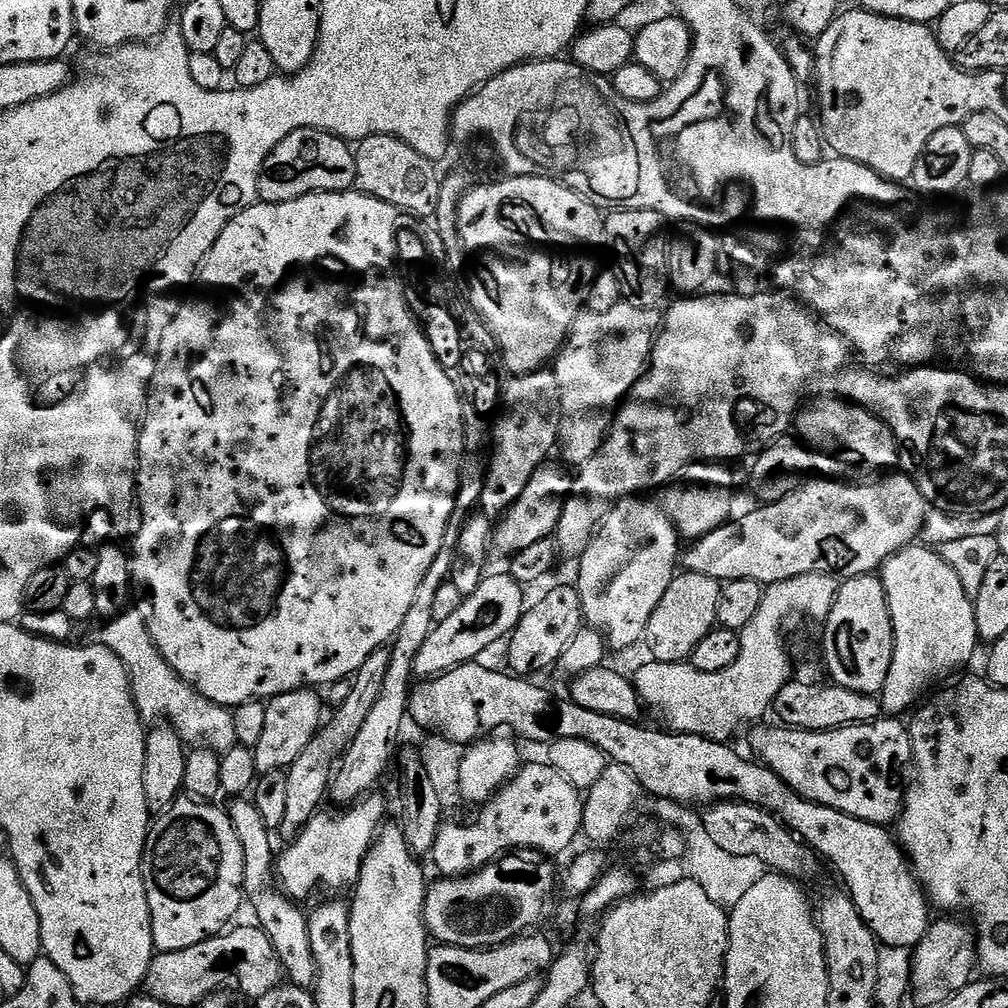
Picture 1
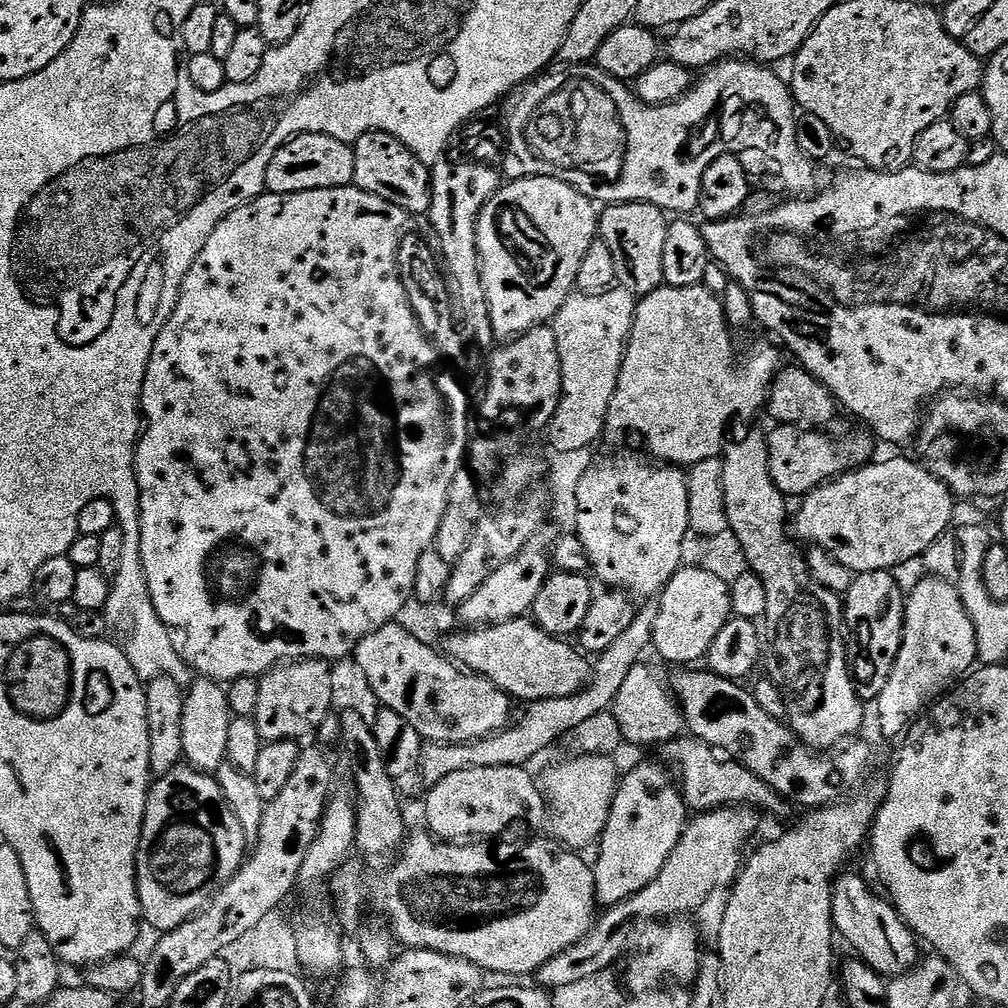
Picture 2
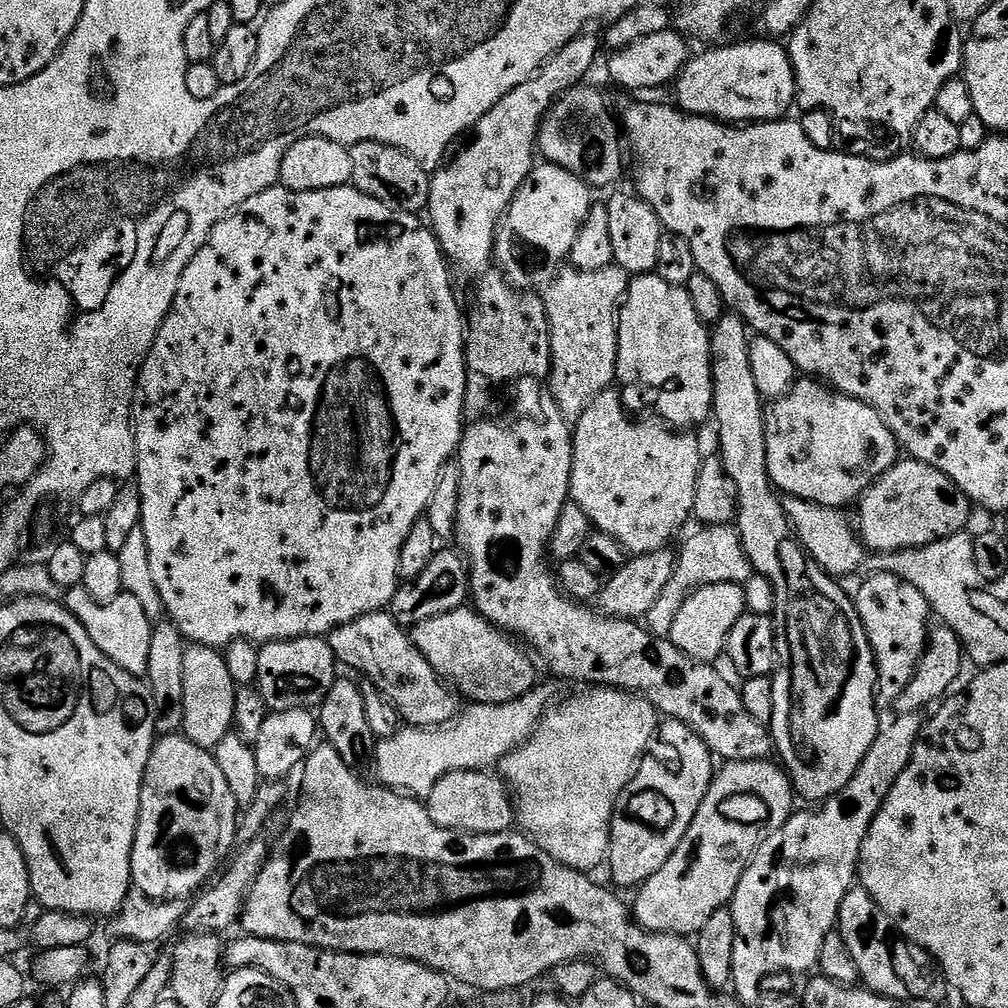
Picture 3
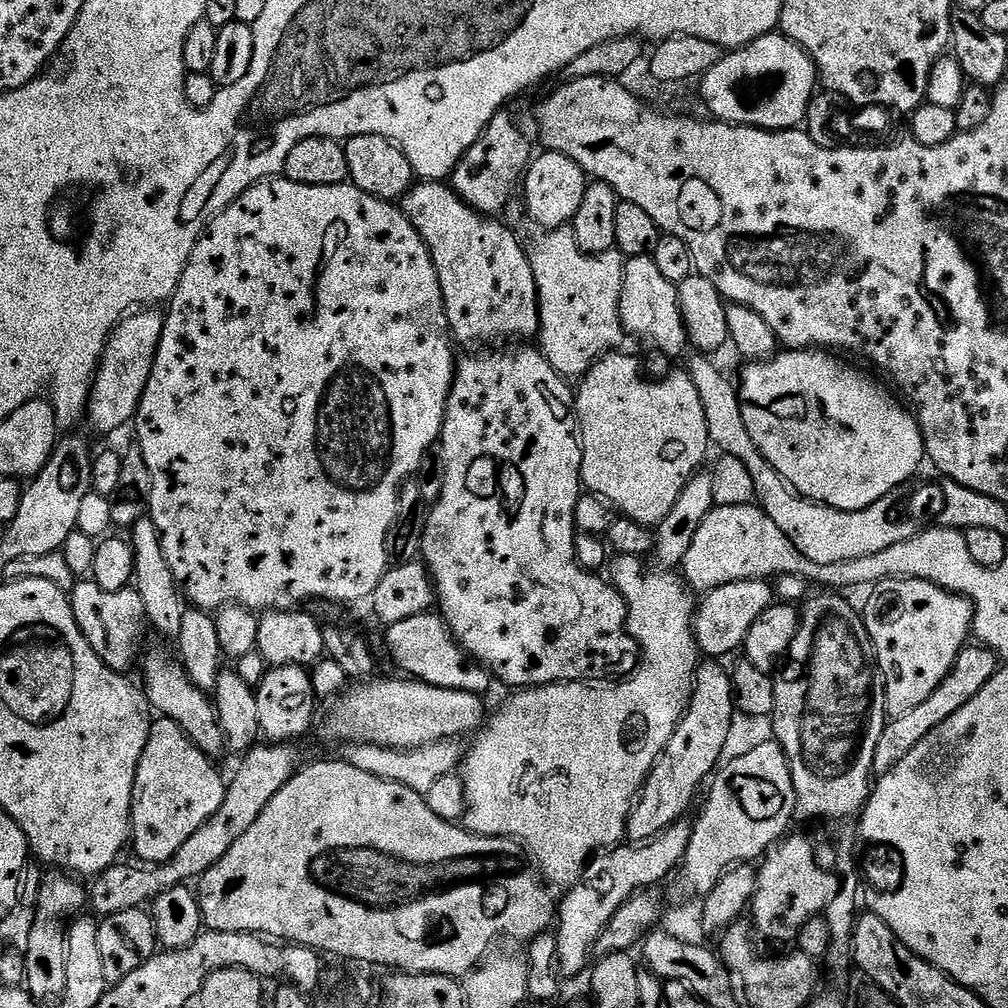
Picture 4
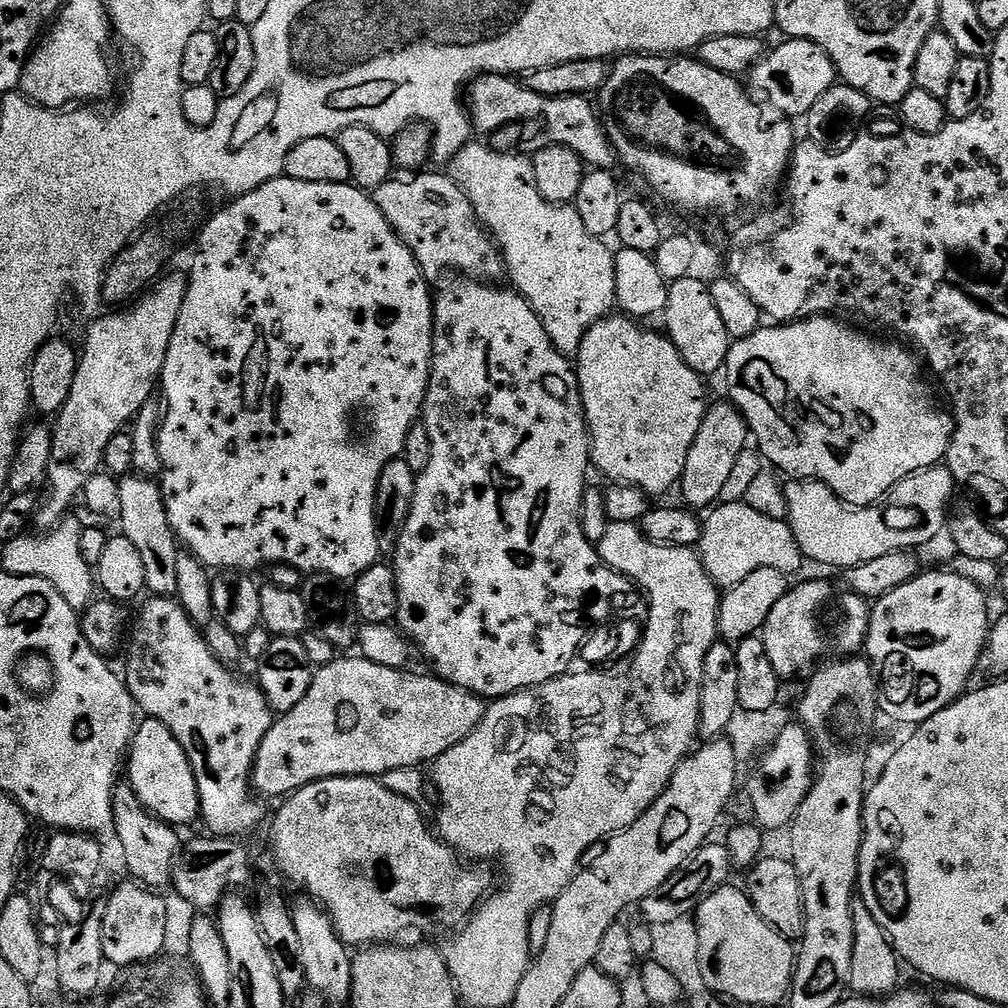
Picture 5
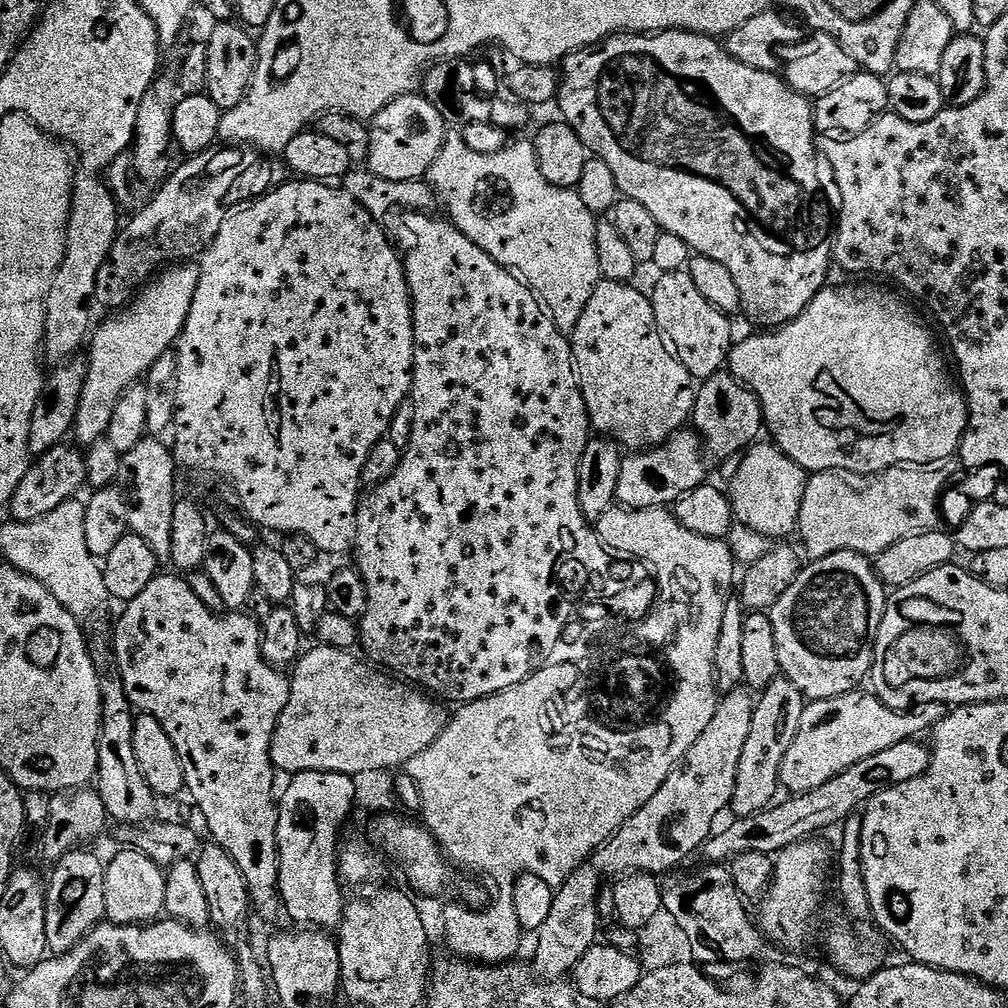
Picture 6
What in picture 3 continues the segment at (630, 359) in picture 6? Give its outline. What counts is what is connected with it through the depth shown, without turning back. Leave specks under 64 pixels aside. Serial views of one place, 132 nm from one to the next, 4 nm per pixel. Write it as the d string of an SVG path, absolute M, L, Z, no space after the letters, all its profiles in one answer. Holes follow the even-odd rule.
M616 390L598 393L586 406L586 410L574 421L574 431L572 433L572 491L570 493L571 503L582 506L584 513L588 515L589 522L593 529L598 532L605 532L610 538L614 538L624 547L625 552L632 556L645 556L651 552L657 552L660 548L669 547L676 536L676 531L683 526L692 516L694 506L694 490L698 486L698 474L702 463L702 451L700 444L684 430L673 430L663 423L656 424L635 424L628 420L628 412L624 409L624 404L620 401L621 393Z

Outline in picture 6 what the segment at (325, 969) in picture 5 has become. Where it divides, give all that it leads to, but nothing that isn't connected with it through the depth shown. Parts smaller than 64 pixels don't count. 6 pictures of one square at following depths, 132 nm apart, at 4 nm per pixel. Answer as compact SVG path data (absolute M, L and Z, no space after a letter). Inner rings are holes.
M304 772L293 775L288 789L279 797L278 807L278 886L283 911L301 929L336 930L344 921L345 889L342 887L338 847L340 831L348 820L352 808L357 807L353 777L346 773Z

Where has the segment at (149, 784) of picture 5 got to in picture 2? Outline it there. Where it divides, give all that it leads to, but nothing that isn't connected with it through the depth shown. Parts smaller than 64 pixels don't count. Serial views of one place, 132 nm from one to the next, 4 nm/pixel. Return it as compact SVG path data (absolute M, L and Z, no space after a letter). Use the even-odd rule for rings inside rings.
M181 766L170 770L165 776L159 777L148 790L146 814L144 815L144 825L140 835L140 849L136 855L136 893L140 899L143 923L147 927L149 924L150 927L157 928L157 933L163 934L182 926L193 916L197 916L211 902L213 896L220 891L220 887L226 882L230 882L230 878L234 878L234 874L240 868L240 865L245 863L246 851L244 852L244 847L246 847L246 841L242 826L238 826L238 818L234 818L234 810L230 810L230 806L222 794L222 786L216 781L215 775L200 772L197 768L191 766Z

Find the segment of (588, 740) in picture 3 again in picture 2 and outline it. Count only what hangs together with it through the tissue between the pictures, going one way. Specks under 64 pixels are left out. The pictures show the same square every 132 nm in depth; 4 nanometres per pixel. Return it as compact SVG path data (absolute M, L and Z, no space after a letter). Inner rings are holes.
M605 756L571 757L549 772L544 792L551 810L553 835L563 847L582 852L599 841L609 820L610 806L618 787L618 772L616 776L612 762Z

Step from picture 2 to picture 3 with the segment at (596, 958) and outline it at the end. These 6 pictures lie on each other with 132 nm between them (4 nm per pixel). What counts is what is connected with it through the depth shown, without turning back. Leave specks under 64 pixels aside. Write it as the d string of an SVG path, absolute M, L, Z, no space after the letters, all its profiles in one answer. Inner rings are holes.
M733 760L717 771L708 787L706 798L682 842L670 854L666 866L658 870L644 884L639 885L634 904L634 920L646 932L657 932L667 936L695 937L710 922L710 914L727 909L732 903L742 874L748 868L756 849L769 832L781 828L794 811L792 792L794 785L779 763L766 760Z

